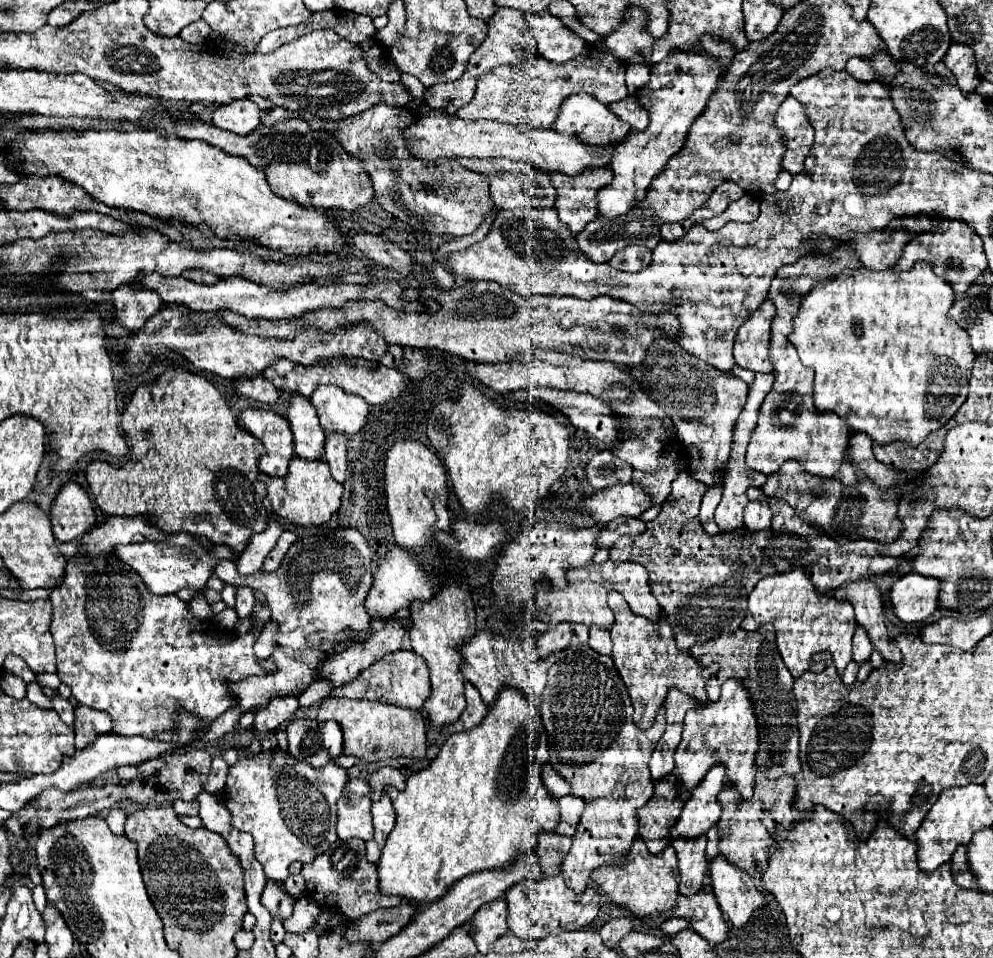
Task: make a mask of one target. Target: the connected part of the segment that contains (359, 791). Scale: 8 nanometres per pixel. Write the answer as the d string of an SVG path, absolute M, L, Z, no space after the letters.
M349 780L341 800L337 802L337 834L341 840L373 838L371 798L365 780Z

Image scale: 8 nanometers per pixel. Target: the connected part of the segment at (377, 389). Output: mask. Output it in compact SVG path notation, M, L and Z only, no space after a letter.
M283 358L277 360L273 366L269 366L263 376L273 382L279 390L287 390L291 394L301 394L305 398L311 398L311 394L317 390L317 386L321 384L333 384L339 386L341 390L349 392L349 394L357 394L361 396L365 402L369 404L385 404L385 402L393 402L403 394L403 388L407 390L405 378L397 368L387 368L379 362L371 362L371 360L363 360L363 358L337 358L331 362L321 362L315 366L299 366L293 364L291 360Z

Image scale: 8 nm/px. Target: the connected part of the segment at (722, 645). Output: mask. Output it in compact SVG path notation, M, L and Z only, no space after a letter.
M763 624L755 632L745 632L739 628L737 632L733 632L729 636L723 634L707 644L691 648L691 656L701 666L709 666L713 662L719 664L717 676L713 676L711 682L705 684L707 698L711 702L717 700L717 692L725 680L737 678L745 684L745 690L749 692L749 696L753 700L759 728L789 728L789 724L793 724L793 708L797 708L797 700L793 696L793 680L795 678L787 672L787 668L777 652L773 624Z

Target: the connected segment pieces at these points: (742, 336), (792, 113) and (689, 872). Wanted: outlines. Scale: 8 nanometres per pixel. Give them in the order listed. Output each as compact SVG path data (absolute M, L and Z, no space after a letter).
M771 300L753 312L753 316L739 328L735 338L735 362L751 372L771 372L769 362L769 338L771 322L775 318L775 308Z
M787 96L777 114L775 114L775 124L783 134L785 140L785 156L783 156L783 170L789 174L799 174L803 170L805 156L809 154L809 148L813 144L813 128L809 128L809 120L805 114L805 108L793 98Z
M701 836L699 840L675 840L673 848L679 860L679 894L693 896L701 890L701 882L705 876L705 844L707 838Z

